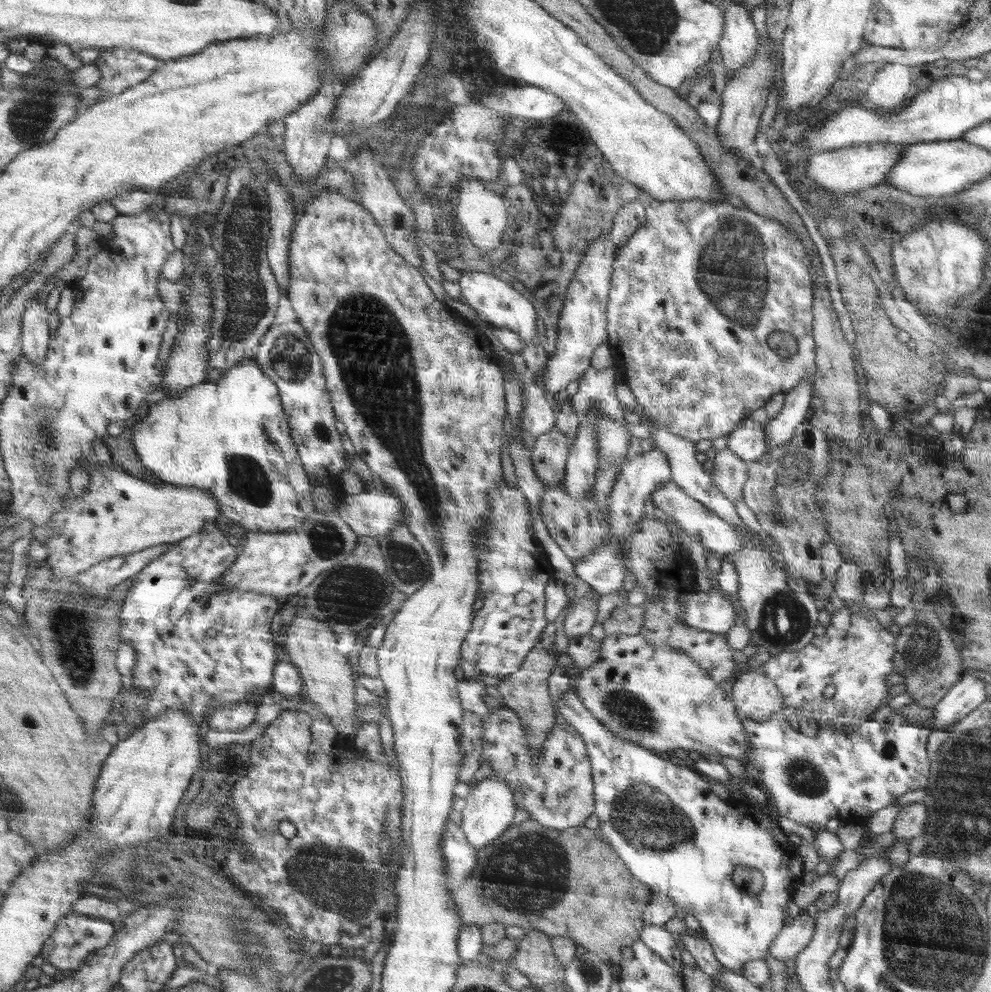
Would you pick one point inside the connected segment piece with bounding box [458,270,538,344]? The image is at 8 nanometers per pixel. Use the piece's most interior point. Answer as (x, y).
(497, 303)

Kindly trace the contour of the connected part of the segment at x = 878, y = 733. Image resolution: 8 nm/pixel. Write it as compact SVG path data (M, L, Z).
M884 705L878 711L874 711L867 718L867 721L862 721L850 732L842 732L826 725L825 727L819 727L816 736L806 736L800 730L796 730L796 726L792 726L792 722L785 719L783 712L773 714L765 721L755 721L754 719L744 717L743 726L746 728L748 742L750 742L750 760L752 760L754 768L760 772L759 786L769 795L775 810L779 813L779 816L796 820L796 822L808 826L808 828L811 828L813 831L824 830L826 822L828 822L830 818L838 818L842 825L861 825L866 822L874 812L878 812L878 810L882 810L882 808L893 804L898 796L902 796L902 794L906 794L906 792L910 792L910 790L923 789L930 780L931 774L928 774L928 768L931 768L931 764L930 760L926 758L926 740L928 740L928 736L930 736L930 730L926 728L926 724L922 724L922 721L910 719L907 715L899 714L887 705Z

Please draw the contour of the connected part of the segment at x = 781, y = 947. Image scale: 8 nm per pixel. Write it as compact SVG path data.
M804 914L793 917L788 926L784 926L779 936L770 946L770 954L781 961L795 959L795 956L810 942L816 929L816 919Z

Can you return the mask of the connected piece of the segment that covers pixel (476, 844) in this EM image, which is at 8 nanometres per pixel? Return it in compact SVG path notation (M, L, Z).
M492 774L484 781L473 782L473 787L464 799L464 808L461 811L462 824L460 828L467 836L468 843L476 850L482 849L486 844L490 844L500 838L504 831L513 824L516 808L514 795L509 784L503 778Z

